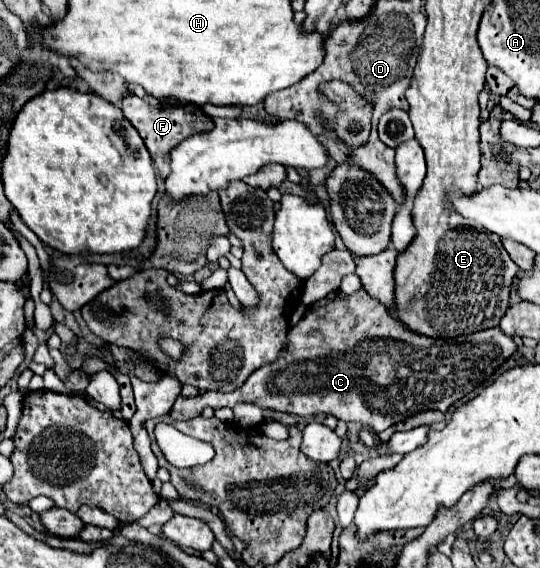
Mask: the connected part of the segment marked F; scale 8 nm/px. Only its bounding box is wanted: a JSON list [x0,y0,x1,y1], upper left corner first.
[122,92,214,178]

